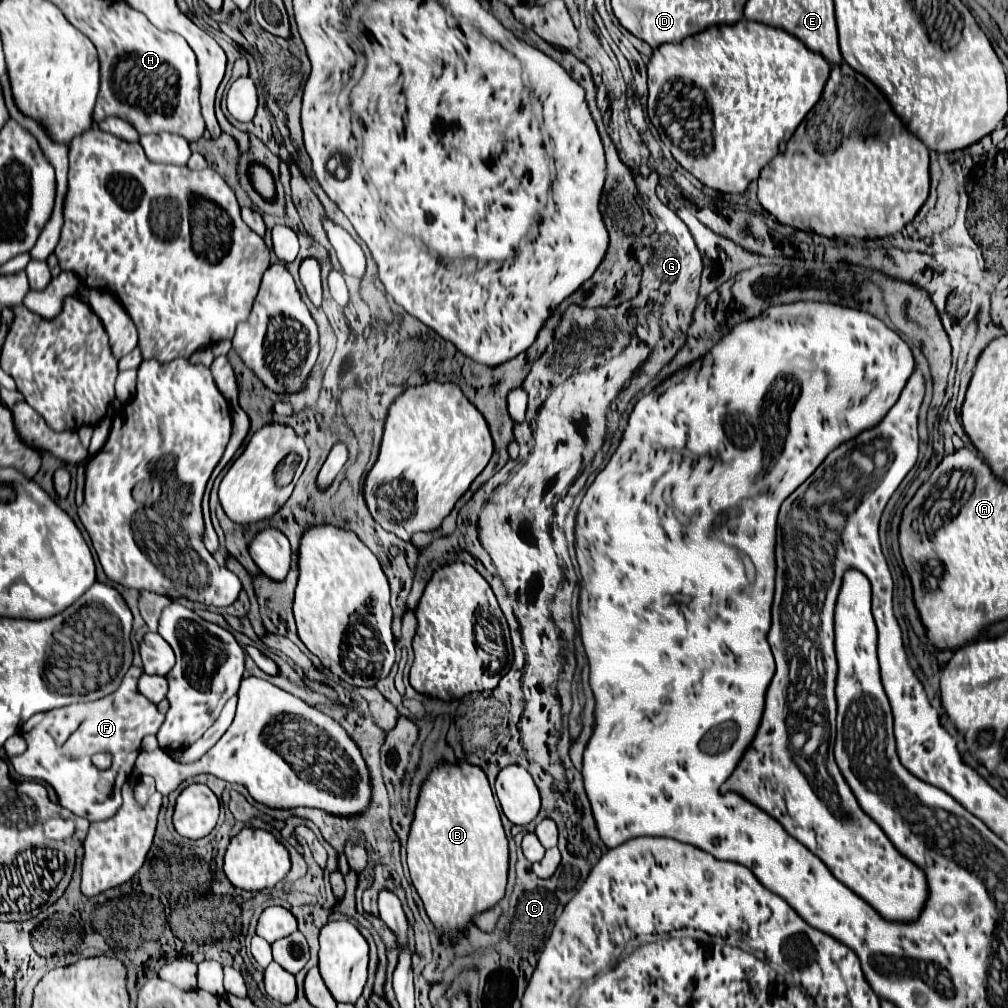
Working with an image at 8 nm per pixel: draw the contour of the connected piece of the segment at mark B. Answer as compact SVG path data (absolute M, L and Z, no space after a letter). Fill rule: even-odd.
M459 760L455 764L439 762L437 766L433 766L419 790L415 818L407 840L407 866L411 872L411 882L421 896L425 912L435 928L441 934L449 934L451 938L455 938L477 912L495 906L505 894L507 862L509 844L485 772L479 766L469 764L467 760Z

